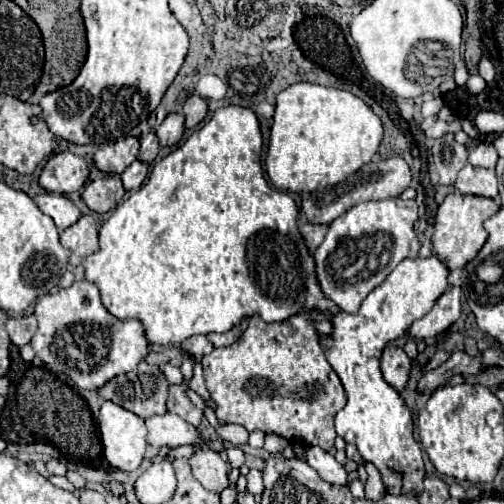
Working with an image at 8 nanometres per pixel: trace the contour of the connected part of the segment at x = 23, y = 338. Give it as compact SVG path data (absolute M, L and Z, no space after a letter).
M23 315L23 317L15 317L15 319L11 317L5 323L5 329L7 329L13 345L23 347L35 335L35 331L37 331L37 319L35 319L35 315Z

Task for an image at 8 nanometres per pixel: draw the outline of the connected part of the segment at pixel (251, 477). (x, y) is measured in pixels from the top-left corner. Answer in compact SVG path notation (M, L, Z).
M251 469L247 473L247 491L253 493L253 495L261 495L263 479L261 479L261 471L259 469Z

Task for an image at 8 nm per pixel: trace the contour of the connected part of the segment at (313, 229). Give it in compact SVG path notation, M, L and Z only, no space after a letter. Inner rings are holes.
M303 215L299 217L299 231L303 231L303 239L309 247L309 251L313 253L325 239L325 233L327 233L329 225L319 225L319 223L309 223Z

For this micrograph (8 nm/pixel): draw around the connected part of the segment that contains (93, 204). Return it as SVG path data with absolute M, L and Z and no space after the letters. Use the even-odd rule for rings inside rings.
M107 175L103 179L95 179L85 185L81 197L91 211L107 213L111 211L125 195L119 175Z

